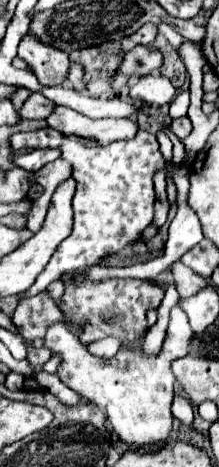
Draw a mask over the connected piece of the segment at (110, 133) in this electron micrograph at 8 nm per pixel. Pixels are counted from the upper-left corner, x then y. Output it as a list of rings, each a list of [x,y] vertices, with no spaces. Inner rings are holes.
[[[56,107],[48,117],[48,123],[64,135],[80,137],[96,147],[104,147],[122,139],[134,139],[136,131],[140,129],[134,119],[90,119],[70,107]]]

